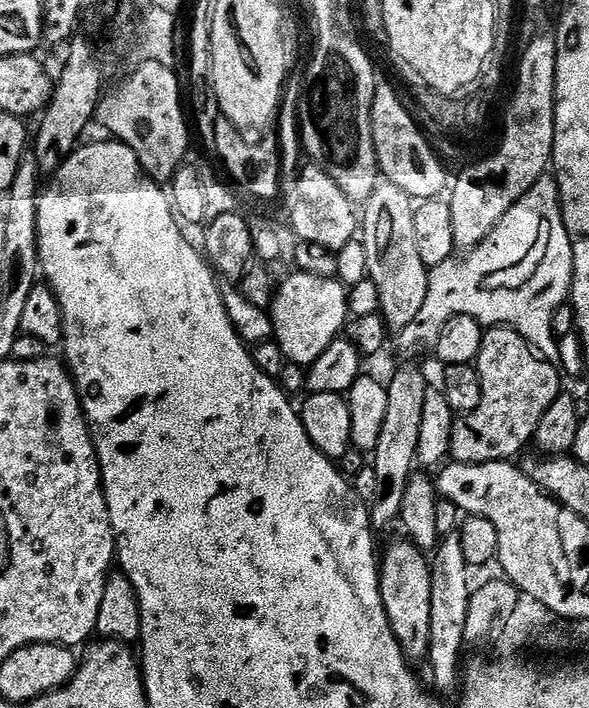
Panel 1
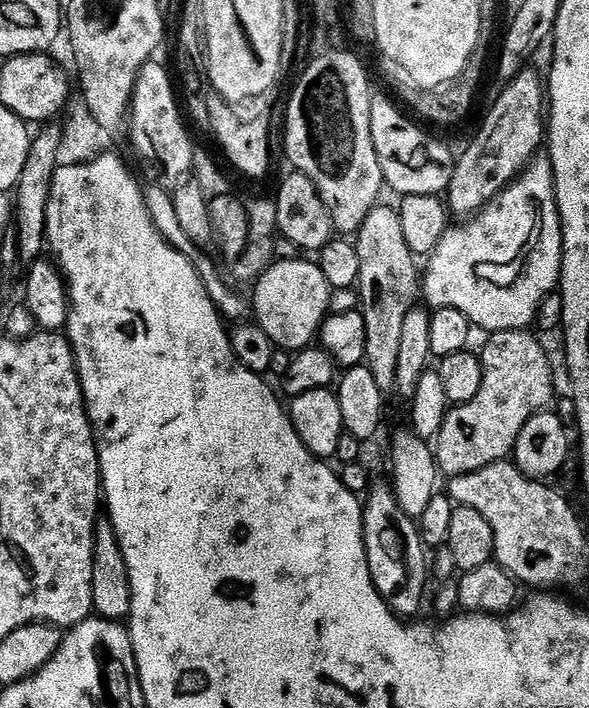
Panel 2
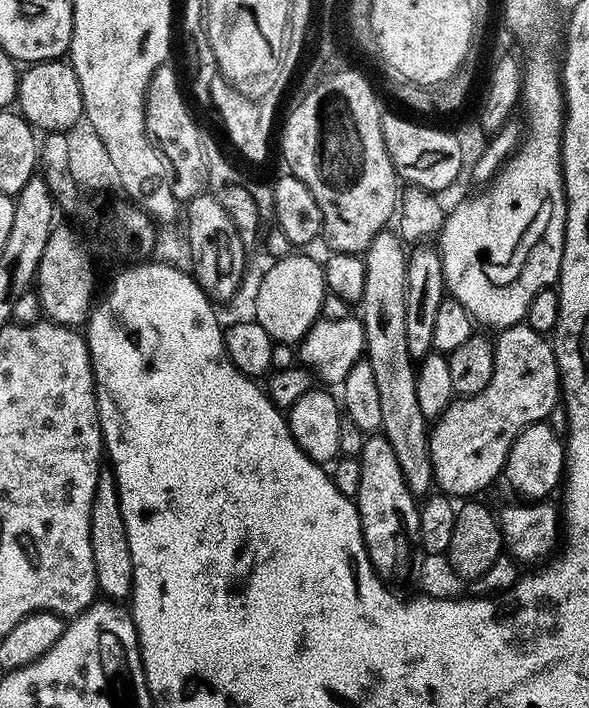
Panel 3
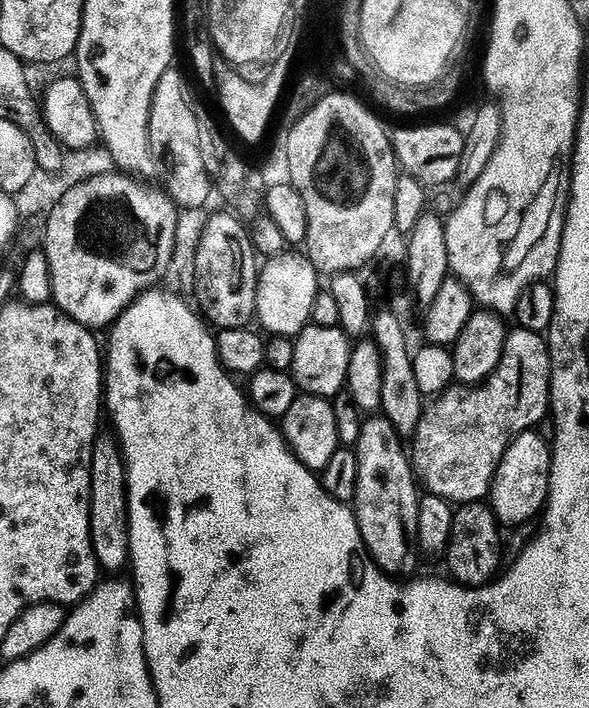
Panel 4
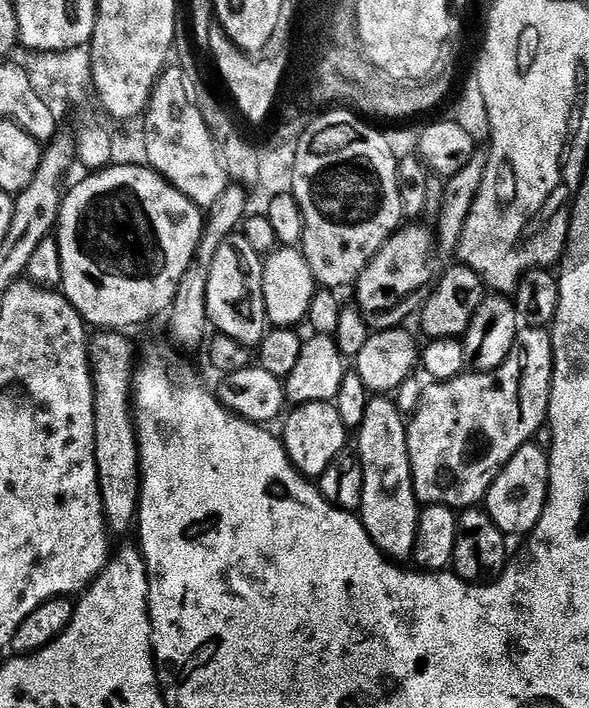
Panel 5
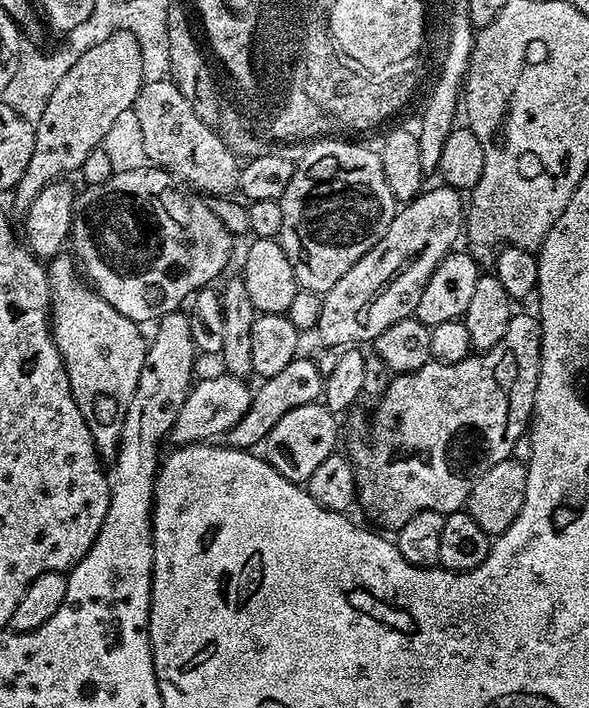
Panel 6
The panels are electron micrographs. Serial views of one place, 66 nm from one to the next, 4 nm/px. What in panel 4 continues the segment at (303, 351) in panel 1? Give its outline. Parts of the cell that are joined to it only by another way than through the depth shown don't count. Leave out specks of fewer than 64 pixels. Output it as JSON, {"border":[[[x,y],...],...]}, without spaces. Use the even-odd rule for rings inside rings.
{"border":[[[288,250],[279,256],[271,257],[268,264],[259,269],[255,319],[260,322],[265,333],[273,337],[295,338],[309,323],[314,310],[314,298],[322,291],[321,277],[307,255],[295,256]]]}

